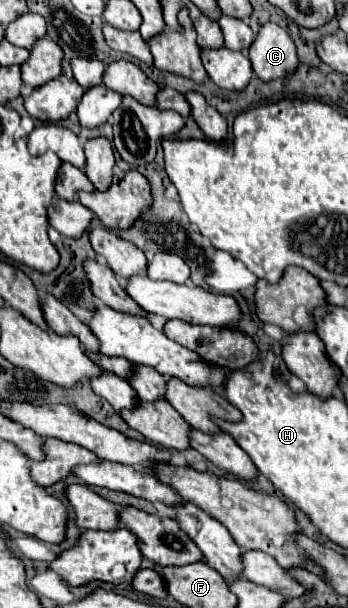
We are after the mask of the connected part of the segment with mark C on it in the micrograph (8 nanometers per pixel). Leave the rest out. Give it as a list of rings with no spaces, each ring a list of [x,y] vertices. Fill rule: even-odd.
[[[272,23],[262,25],[256,35],[250,47],[250,61],[254,73],[266,83],[292,75],[300,65],[294,41],[284,29]]]

